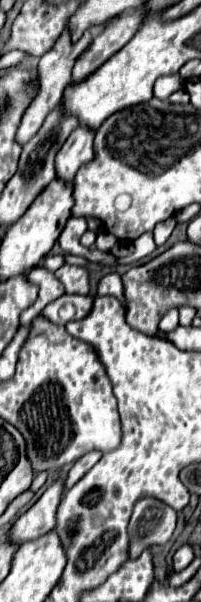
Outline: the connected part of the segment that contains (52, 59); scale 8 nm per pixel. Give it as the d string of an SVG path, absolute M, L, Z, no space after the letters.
M67 29L63 31L63 35L57 39L57 43L53 45L53 49L51 51L47 51L43 57L41 57L41 61L39 61L39 65L37 65L37 77L39 77L39 95L33 99L33 103L29 105L29 109L25 111L25 115L23 115L23 121L21 121L21 127L19 127L19 131L17 131L17 139L19 139L19 145L25 145L35 133L37 133L37 129L43 125L43 121L45 121L45 117L47 117L47 113L59 103L59 99L63 97L63 91L65 91L65 87L67 87L67 83L71 81L71 69L73 69L73 65L75 65L75 59L85 51L85 47L89 45L89 41L91 41L91 31L87 33L87 35L83 35L77 43L71 43L71 39L69 39L69 33L67 33Z

